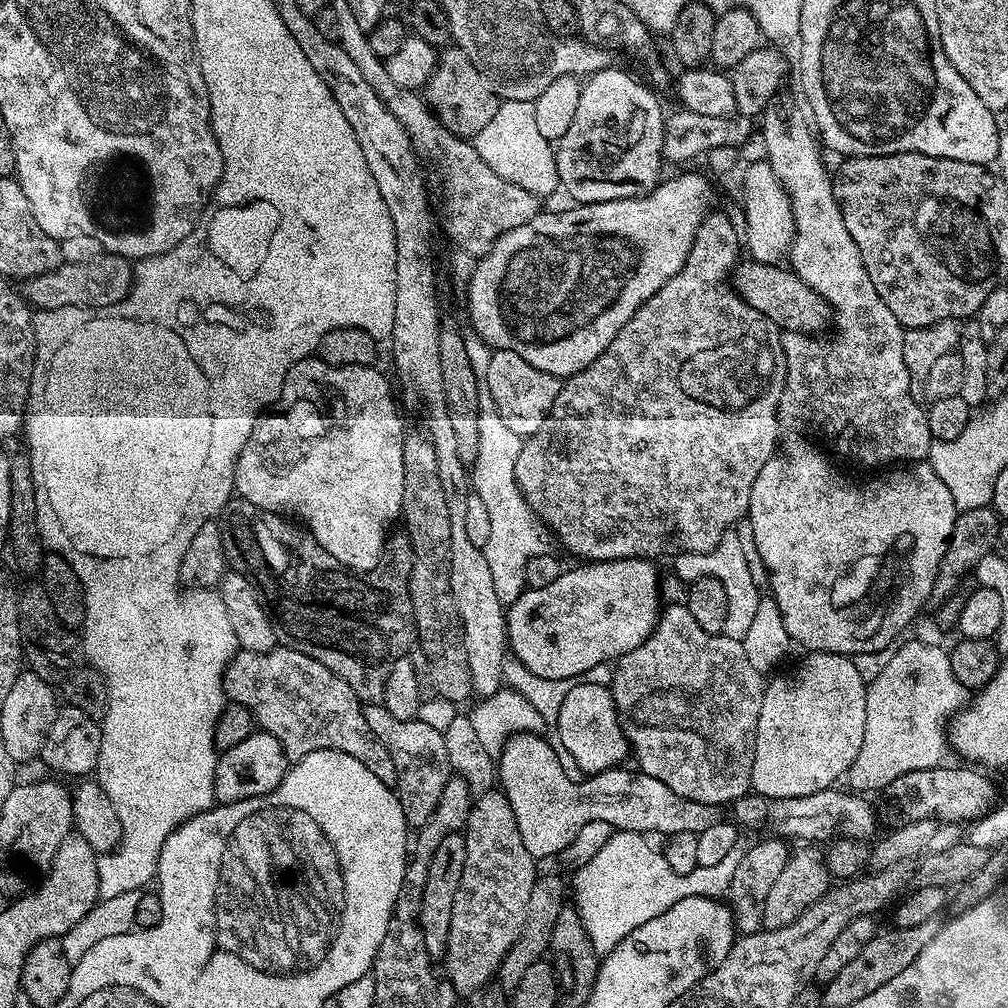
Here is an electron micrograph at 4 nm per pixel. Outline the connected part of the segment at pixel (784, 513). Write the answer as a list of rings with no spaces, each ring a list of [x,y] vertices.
[[[792,440],[783,448],[784,445],[768,459],[762,470],[758,470],[758,478],[754,478],[754,486],[746,497],[746,522],[752,528],[759,563],[768,571],[768,584],[772,587],[770,599],[782,614],[782,626],[786,626],[789,641],[793,645],[801,644],[808,652],[833,652],[849,658],[892,648],[901,639],[899,636],[911,626],[912,619],[923,610],[924,603],[927,605],[931,601],[934,582],[938,578],[940,568],[932,564],[932,475],[936,471],[932,469],[931,463],[920,462],[889,484],[880,484],[877,488],[855,488],[852,484],[843,484],[827,460],[804,441]]]

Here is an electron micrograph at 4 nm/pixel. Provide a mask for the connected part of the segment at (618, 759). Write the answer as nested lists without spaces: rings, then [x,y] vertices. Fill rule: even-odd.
[[[576,682],[571,685],[572,689],[564,696],[564,701],[559,702],[554,727],[558,735],[558,741],[562,744],[578,762],[578,766],[584,774],[595,774],[597,772],[605,772],[607,768],[614,768],[625,763],[624,755],[629,755],[630,741],[626,735],[625,725],[620,725],[621,709],[618,707],[617,697],[612,695],[611,687],[607,683],[604,684],[580,684],[584,682]]]

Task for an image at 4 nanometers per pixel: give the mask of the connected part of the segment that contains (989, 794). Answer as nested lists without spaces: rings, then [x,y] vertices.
[[[941,766],[939,768],[927,768],[926,770],[910,770],[912,776],[905,776],[904,780],[896,778],[892,784],[886,788],[887,794],[892,795],[891,799],[894,804],[904,804],[904,808],[908,808],[908,812],[912,812],[909,821],[918,819],[932,819],[943,822],[944,824],[963,825],[964,820],[967,822],[975,822],[987,816],[993,811],[994,805],[997,803],[996,791],[997,785],[984,784],[988,776],[983,780],[976,780],[976,770],[968,766],[960,766],[964,768],[948,768],[949,766]]]

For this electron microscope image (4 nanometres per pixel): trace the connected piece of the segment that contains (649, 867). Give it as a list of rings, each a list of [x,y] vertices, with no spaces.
[[[613,831],[612,836],[591,860],[579,865],[576,892],[582,902],[578,913],[584,924],[593,950],[598,954],[612,952],[642,922],[650,922],[660,912],[670,910],[682,898],[706,896],[720,898],[731,889],[734,874],[746,858],[744,844],[737,842],[734,850],[715,866],[700,866],[690,874],[674,874],[659,847],[651,848],[639,832]]]

